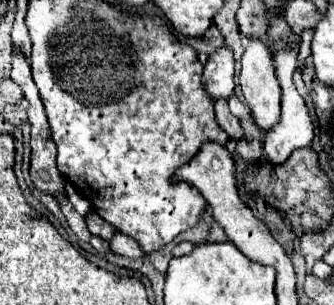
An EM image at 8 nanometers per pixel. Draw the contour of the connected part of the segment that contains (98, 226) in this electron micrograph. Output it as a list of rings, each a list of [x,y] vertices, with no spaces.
[[[90,208],[90,216],[86,216],[86,224],[88,224],[88,230],[92,232],[92,234],[96,234],[96,236],[100,236],[100,238],[104,238],[104,240],[110,240],[112,236],[114,236],[114,228],[106,222],[106,220],[102,220],[92,208]]]

